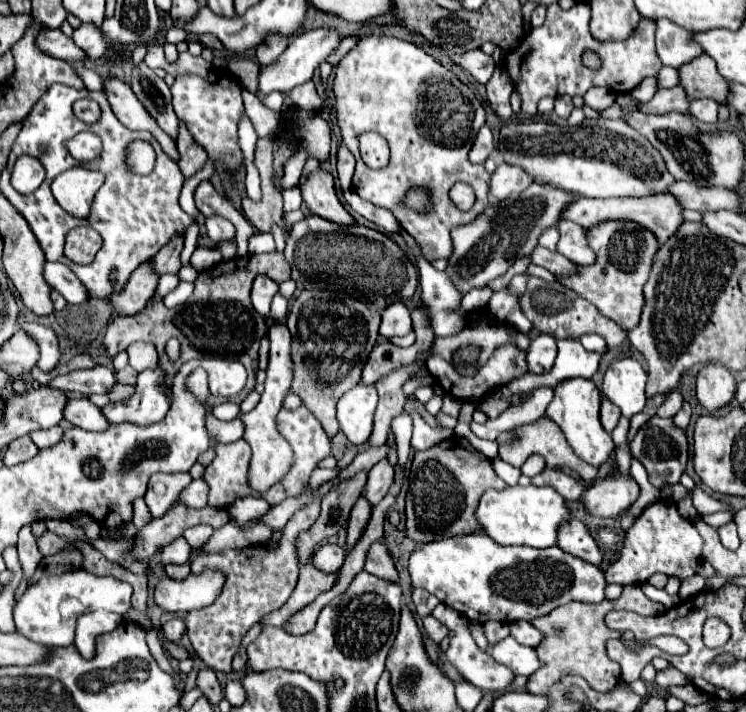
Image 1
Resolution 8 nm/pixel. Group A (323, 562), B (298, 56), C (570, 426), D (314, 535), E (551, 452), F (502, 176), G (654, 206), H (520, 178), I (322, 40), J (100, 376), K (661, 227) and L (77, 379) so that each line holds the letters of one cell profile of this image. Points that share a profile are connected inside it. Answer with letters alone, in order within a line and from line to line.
A
B I
C
D
E
F H
G K
J L

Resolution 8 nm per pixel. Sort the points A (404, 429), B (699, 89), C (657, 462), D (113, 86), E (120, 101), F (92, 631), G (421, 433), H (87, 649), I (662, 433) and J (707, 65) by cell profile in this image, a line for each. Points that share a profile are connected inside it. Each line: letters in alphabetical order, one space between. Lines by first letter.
A
B J
C I
D E
F H
G

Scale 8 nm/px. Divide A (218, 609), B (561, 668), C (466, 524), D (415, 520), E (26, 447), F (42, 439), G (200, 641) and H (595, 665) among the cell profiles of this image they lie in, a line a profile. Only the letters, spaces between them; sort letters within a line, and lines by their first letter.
A G
B H
C D
E
F

